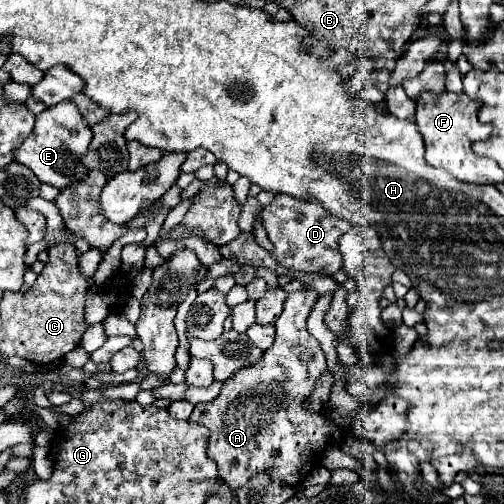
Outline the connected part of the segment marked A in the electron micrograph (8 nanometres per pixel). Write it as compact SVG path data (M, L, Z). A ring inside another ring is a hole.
M312 288L290 292L284 312L274 324L276 340L264 356L254 366L228 378L218 398L194 406L190 420L210 430L208 456L216 460L220 478L232 490L244 486L262 468L268 468L274 480L298 486L320 463L326 446L338 442L344 434L330 416L306 410L306 400L326 372L324 352L306 330L306 320L316 300L318 292Z

